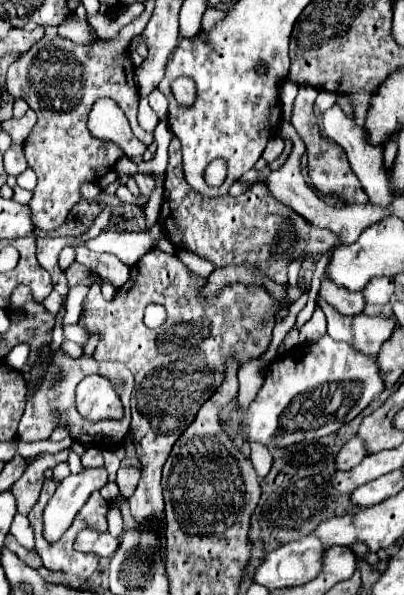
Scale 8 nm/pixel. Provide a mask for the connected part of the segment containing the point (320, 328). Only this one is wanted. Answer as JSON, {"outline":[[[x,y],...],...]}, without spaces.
{"outline":[[[316,306],[315,310],[308,322],[306,322],[299,330],[299,340],[301,344],[317,342],[326,334],[327,321],[320,306]]]}

